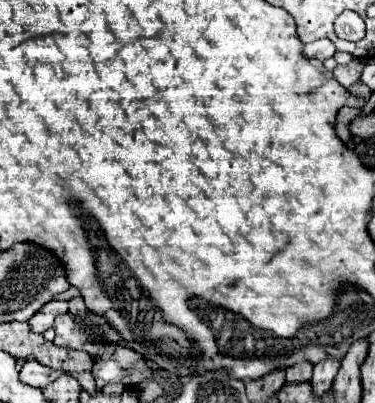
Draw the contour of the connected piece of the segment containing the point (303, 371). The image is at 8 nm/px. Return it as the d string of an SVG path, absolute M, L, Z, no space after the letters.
M301 362L301 364L293 364L287 368L287 382L305 382L311 378L311 364L309 362Z

